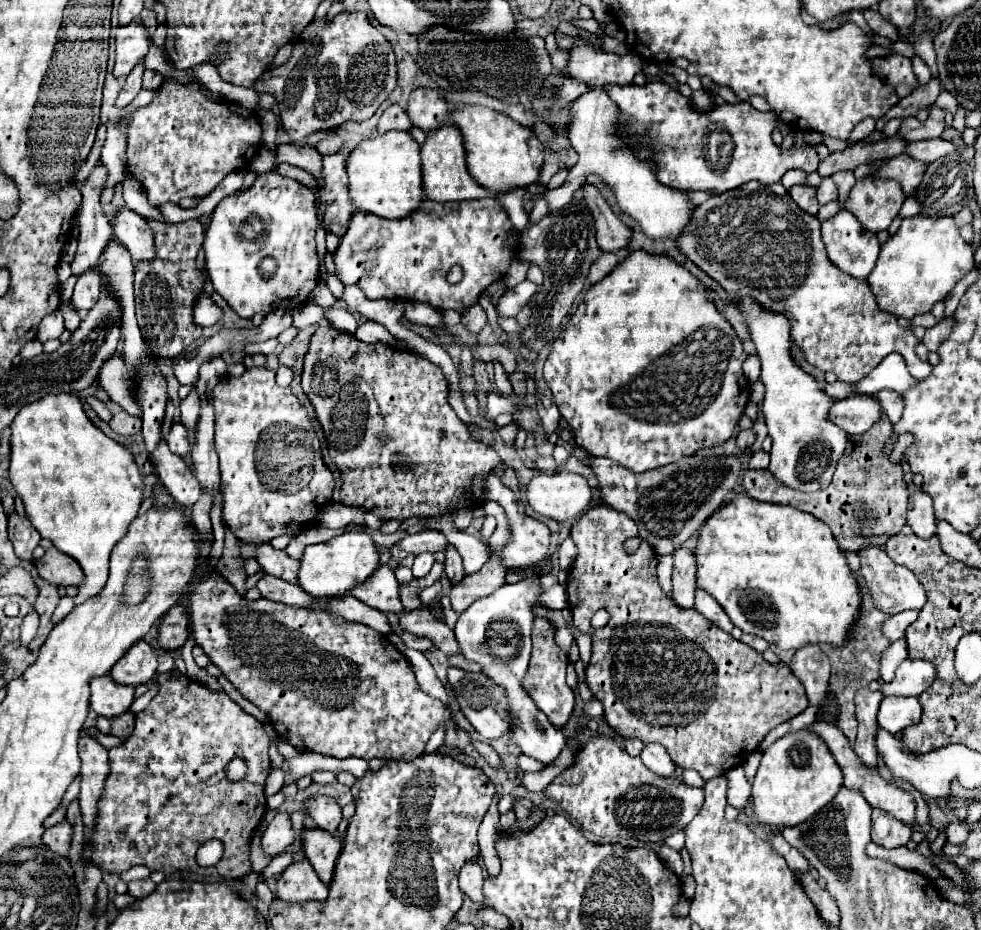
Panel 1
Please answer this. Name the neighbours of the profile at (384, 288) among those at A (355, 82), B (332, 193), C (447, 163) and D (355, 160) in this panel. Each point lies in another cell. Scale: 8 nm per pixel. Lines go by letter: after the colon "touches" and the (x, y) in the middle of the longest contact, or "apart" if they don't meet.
A: apart
B: touches (348, 223)
C: touches (457, 200)
D: touches (388, 217)

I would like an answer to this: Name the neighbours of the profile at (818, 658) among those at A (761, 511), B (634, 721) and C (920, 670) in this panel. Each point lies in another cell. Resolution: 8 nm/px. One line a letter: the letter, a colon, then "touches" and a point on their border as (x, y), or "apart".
A: touches (807, 643)
B: touches (800, 682)
C: apart

